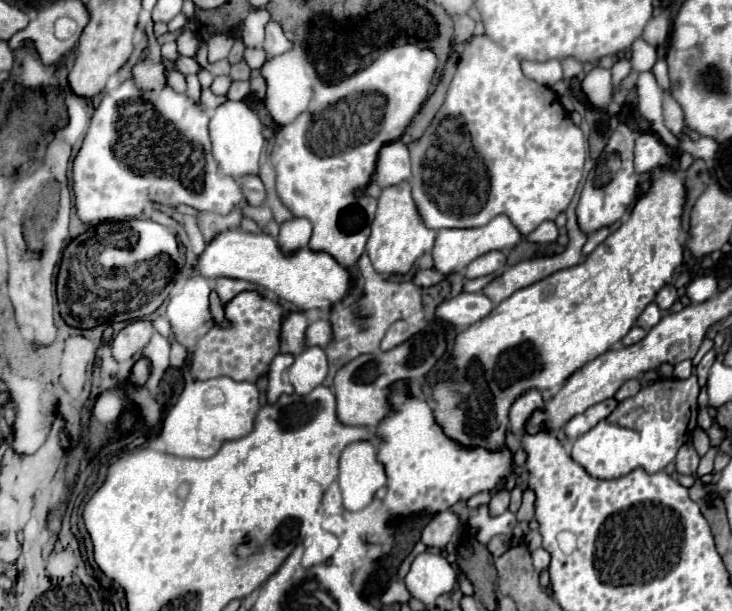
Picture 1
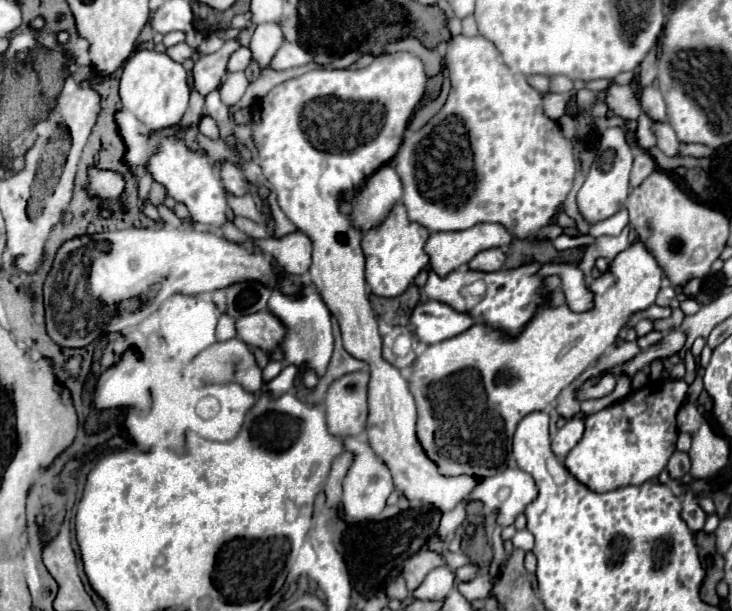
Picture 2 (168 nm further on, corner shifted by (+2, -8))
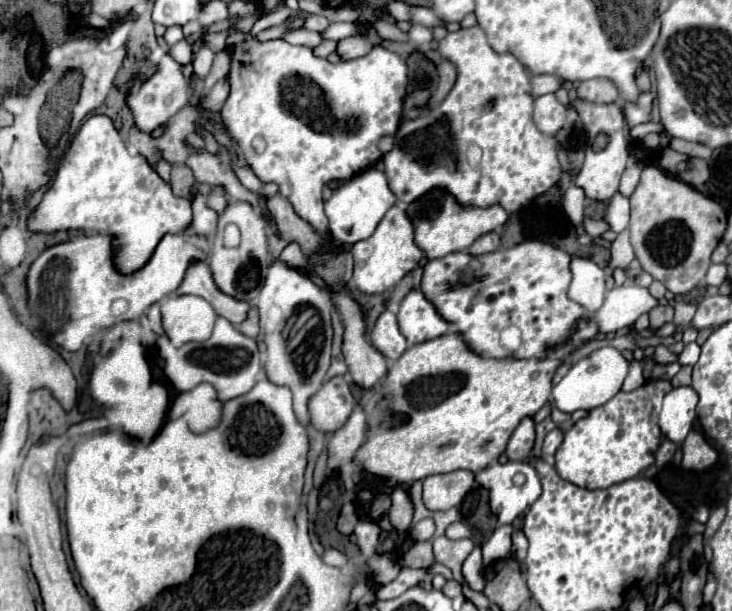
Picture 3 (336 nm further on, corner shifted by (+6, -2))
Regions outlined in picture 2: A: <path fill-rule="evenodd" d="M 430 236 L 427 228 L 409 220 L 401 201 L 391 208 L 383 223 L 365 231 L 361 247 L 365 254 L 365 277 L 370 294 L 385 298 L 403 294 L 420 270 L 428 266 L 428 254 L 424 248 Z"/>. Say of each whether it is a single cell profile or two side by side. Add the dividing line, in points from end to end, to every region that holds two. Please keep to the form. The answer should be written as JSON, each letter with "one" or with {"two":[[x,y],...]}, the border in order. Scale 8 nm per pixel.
{"A":"one"}

